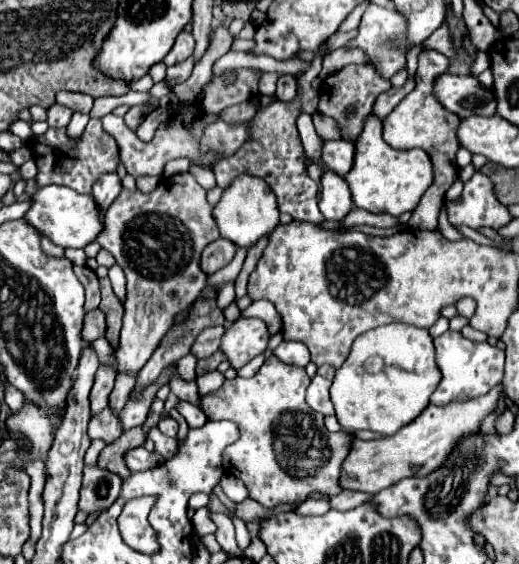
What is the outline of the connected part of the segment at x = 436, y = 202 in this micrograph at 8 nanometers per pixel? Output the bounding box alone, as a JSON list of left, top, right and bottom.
[383,50,461,230]

